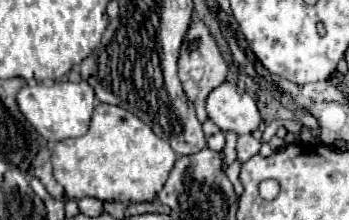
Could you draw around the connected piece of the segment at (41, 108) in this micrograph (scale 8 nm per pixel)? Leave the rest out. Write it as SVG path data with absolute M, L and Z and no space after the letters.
M60 81L60 83L54 83L52 87L26 85L18 93L18 107L42 137L46 137L50 143L58 143L62 139L78 137L88 131L90 119L96 107L96 95L86 81L80 81L80 83Z

